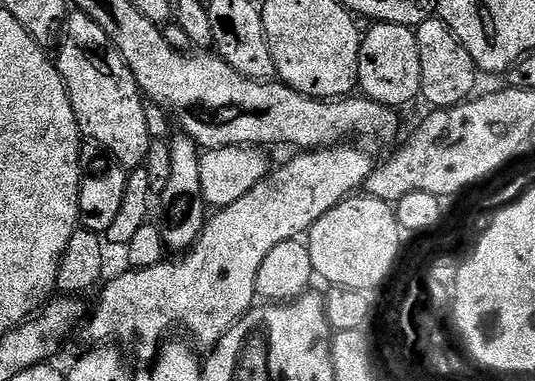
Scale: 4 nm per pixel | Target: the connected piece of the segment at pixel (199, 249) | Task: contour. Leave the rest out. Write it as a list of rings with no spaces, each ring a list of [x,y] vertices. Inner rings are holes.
[[[358,145],[323,147],[317,151],[295,154],[298,156],[288,160],[279,171],[278,168],[271,170],[266,180],[252,189],[252,193],[244,193],[240,201],[215,210],[211,214],[214,216],[205,220],[202,236],[179,258],[182,259],[179,263],[163,261],[143,271],[131,269],[116,281],[105,284],[101,288],[102,300],[88,319],[91,337],[113,341],[131,360],[139,359],[146,365],[153,364],[158,358],[159,350],[167,338],[166,331],[172,330],[177,323],[184,330],[191,331],[206,349],[213,348],[255,306],[257,274],[268,253],[276,245],[305,236],[313,223],[324,217],[324,213],[336,209],[342,200],[351,198],[359,189],[365,188],[366,179],[376,166],[375,160],[370,160],[360,148],[350,146]]]

